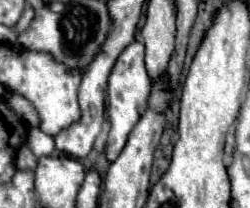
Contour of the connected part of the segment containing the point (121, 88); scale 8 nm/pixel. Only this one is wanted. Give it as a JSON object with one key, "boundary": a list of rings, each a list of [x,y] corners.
{"boundary":[[[133,41],[123,49],[123,53],[117,57],[115,67],[111,69],[109,81],[107,81],[107,115],[109,115],[109,137],[105,145],[105,157],[109,163],[117,159],[117,155],[123,151],[127,137],[135,123],[139,121],[139,115],[143,113],[143,103],[147,103],[147,91],[151,89],[151,79],[145,69],[145,47],[139,41]]]}

